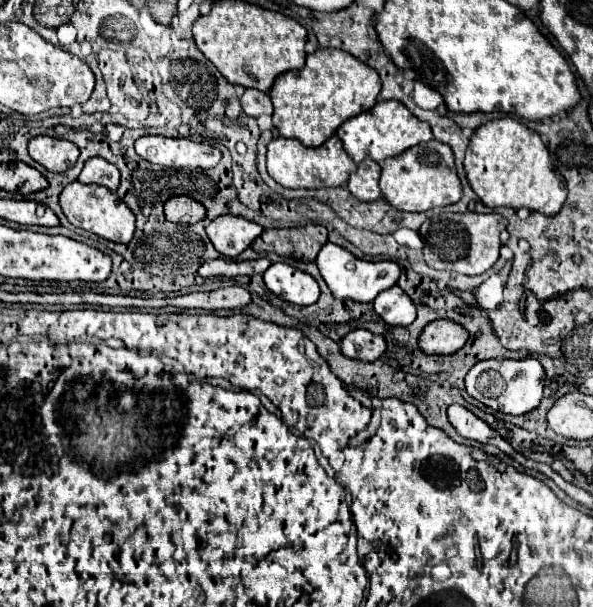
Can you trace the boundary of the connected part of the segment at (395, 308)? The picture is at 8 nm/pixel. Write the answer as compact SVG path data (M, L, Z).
M398 285L382 291L372 305L380 319L392 327L408 327L416 319L416 307L412 299Z

